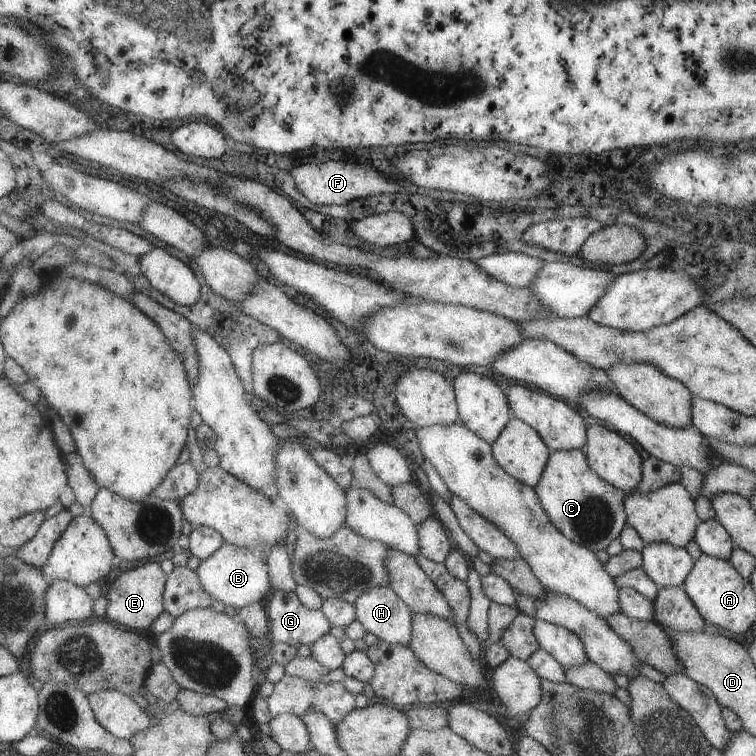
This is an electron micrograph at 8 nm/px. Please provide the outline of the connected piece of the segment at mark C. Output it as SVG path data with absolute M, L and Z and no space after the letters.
M582 449L550 451L541 478L533 488L549 522L565 538L591 552L605 551L609 542L617 538L625 526L625 493L602 481L589 468Z

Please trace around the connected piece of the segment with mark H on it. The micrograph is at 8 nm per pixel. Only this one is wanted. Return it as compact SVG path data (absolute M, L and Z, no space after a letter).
M375 586L373 590L361 594L361 597L354 602L357 608L357 619L365 631L375 634L380 640L391 644L409 645L413 640L413 609L397 596L397 591L392 587Z

